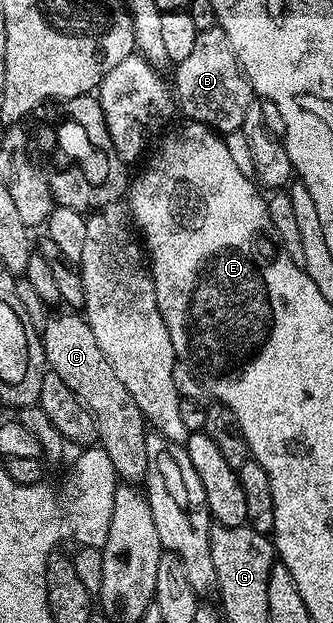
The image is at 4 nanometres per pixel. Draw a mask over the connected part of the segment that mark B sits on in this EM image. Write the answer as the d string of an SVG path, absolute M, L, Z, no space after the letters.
M215 27L199 33L195 45L192 46L192 52L183 61L177 62L173 69L172 88L177 108L183 113L183 118L206 125L219 135L237 133L241 130L244 115L248 115L248 107L255 104L256 94L246 76L242 74L242 68L239 67L236 55L222 29Z

